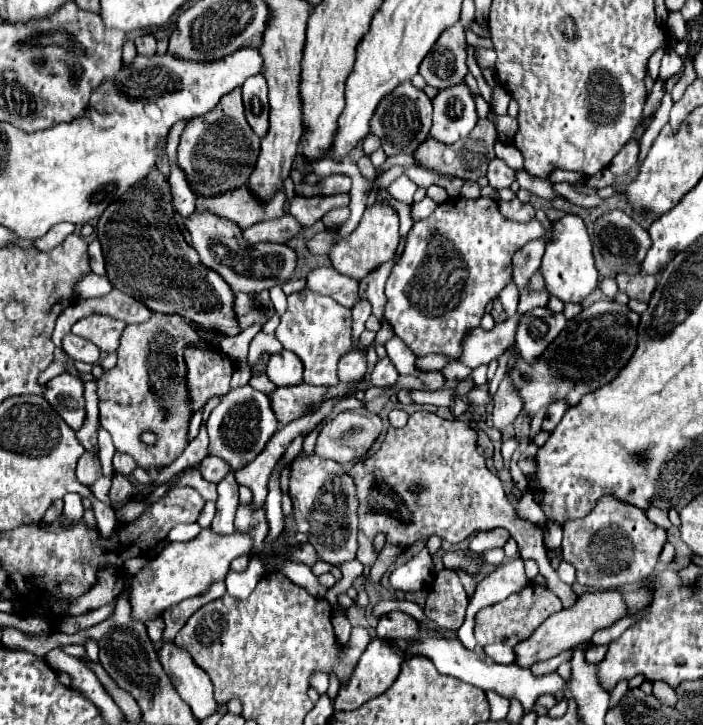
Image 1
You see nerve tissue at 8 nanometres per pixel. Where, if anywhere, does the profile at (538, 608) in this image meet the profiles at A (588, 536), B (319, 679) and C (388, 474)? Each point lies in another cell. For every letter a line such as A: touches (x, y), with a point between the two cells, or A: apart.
A: apart
B: apart
C: touches (556, 596)

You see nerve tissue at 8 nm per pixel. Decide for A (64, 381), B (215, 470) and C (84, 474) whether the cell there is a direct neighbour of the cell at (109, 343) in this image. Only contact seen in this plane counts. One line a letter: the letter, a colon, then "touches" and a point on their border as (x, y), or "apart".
A: apart
B: apart
C: apart

